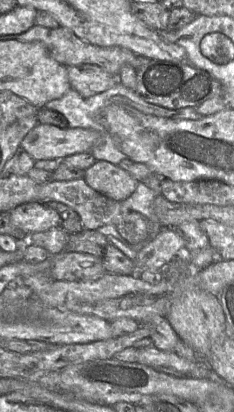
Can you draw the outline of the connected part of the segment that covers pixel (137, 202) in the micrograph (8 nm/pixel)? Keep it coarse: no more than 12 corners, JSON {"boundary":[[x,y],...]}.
{"boundary":[[84,179],[40,185],[31,202],[71,207],[83,227],[139,251],[164,229],[159,191],[115,201]]}

